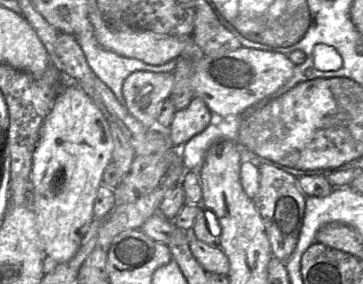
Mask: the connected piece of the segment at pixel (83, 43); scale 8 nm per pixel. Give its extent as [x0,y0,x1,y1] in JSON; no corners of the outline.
[76,20,176,102]

